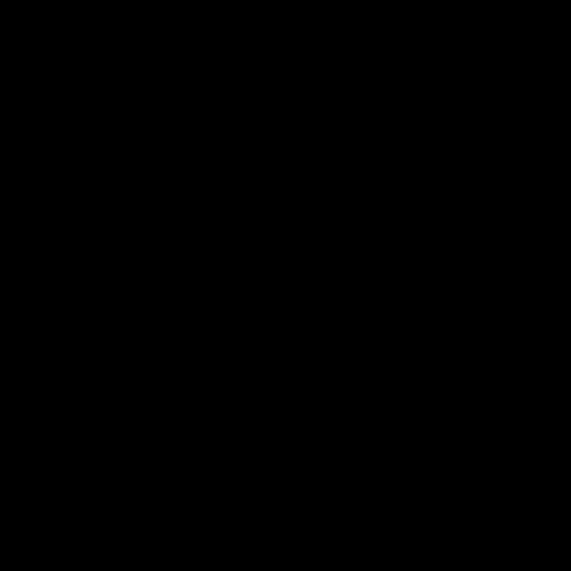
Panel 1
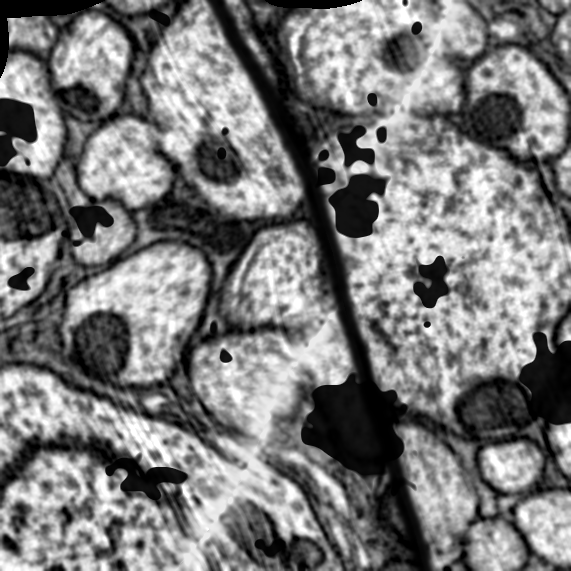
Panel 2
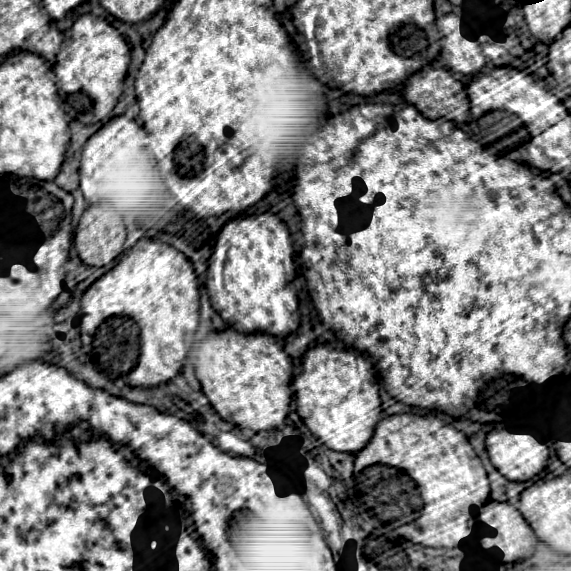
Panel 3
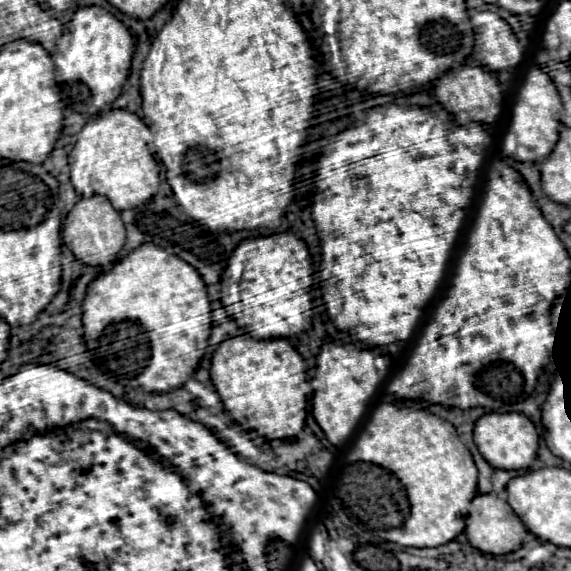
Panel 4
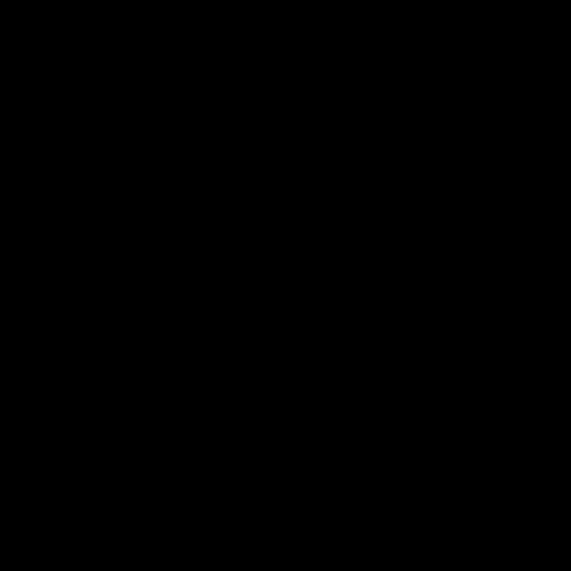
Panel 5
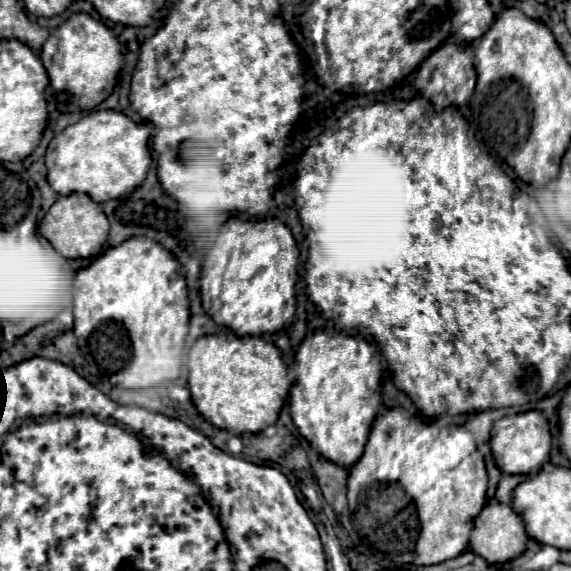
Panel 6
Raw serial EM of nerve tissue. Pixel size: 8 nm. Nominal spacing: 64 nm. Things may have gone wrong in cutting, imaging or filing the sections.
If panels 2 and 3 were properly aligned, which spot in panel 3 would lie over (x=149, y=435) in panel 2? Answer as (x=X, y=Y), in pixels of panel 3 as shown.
(x=153, y=435)

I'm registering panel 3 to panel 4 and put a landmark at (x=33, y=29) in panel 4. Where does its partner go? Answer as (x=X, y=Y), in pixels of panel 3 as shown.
(x=33, y=40)

